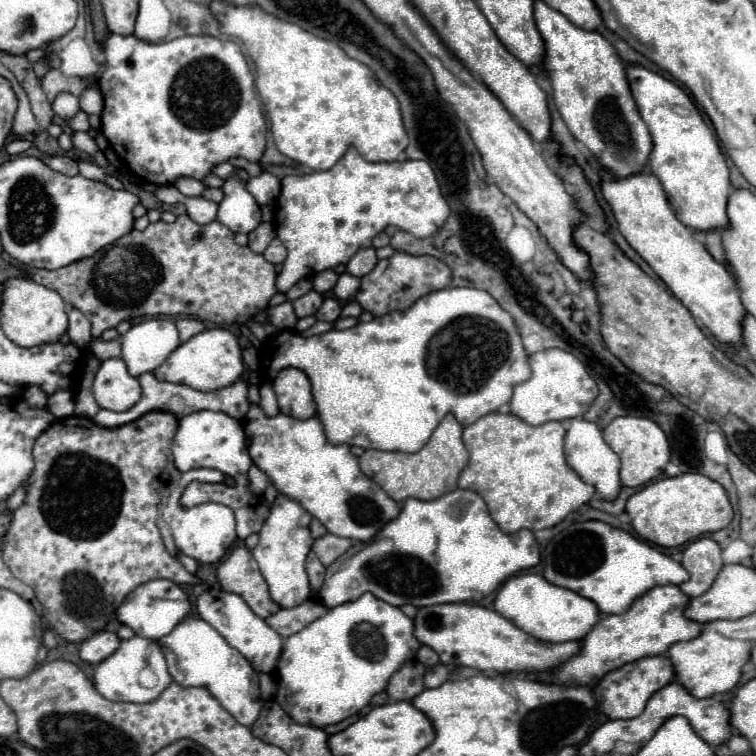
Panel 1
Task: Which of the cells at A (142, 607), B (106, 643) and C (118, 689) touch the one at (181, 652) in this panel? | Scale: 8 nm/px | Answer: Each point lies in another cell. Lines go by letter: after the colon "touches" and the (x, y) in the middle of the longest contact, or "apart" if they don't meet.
A: touches (174, 627)
B: apart
C: touches (164, 657)

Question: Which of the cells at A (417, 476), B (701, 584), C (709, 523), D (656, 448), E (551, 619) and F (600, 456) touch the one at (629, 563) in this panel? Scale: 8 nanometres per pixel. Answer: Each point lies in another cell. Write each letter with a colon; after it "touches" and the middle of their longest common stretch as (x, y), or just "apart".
A: apart
B: touches (686, 570)
C: touches (644, 539)
D: apart
E: touches (573, 591)
F: apart

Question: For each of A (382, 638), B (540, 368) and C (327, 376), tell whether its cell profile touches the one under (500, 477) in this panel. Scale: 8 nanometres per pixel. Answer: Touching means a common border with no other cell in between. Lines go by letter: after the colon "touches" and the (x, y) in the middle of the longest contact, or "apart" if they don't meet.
A: apart
B: touches (533, 424)
C: touches (479, 418)

